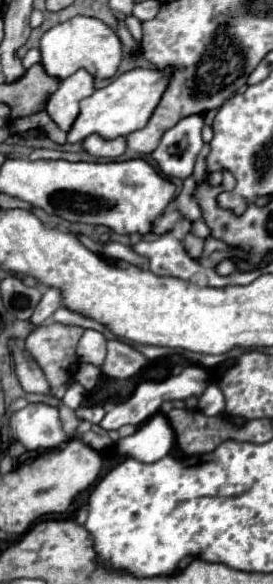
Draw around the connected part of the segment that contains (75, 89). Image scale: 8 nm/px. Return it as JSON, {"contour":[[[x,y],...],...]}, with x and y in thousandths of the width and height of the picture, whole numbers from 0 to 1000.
{"contour":[[[293,118],[264,132],[220,139],[212,156],[176,170],[168,193],[227,224],[249,228],[286,200],[293,173],[330,159],[344,159],[344,135]]]}

